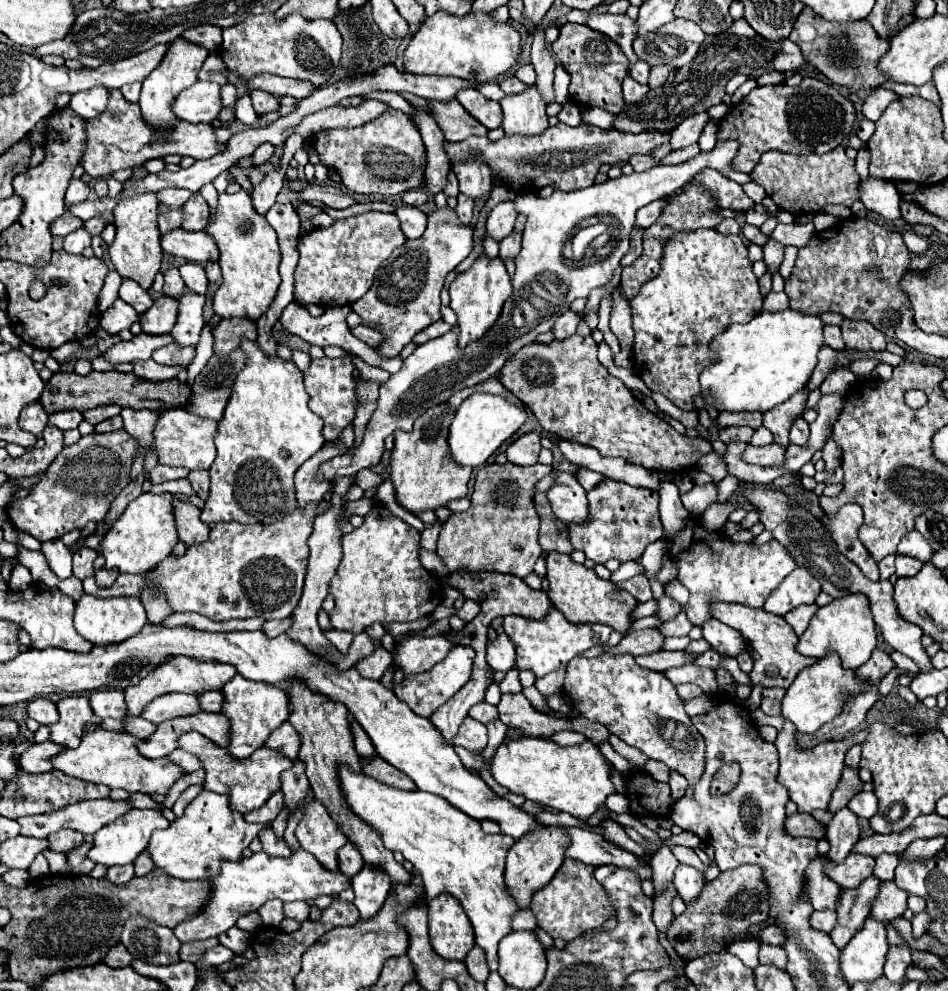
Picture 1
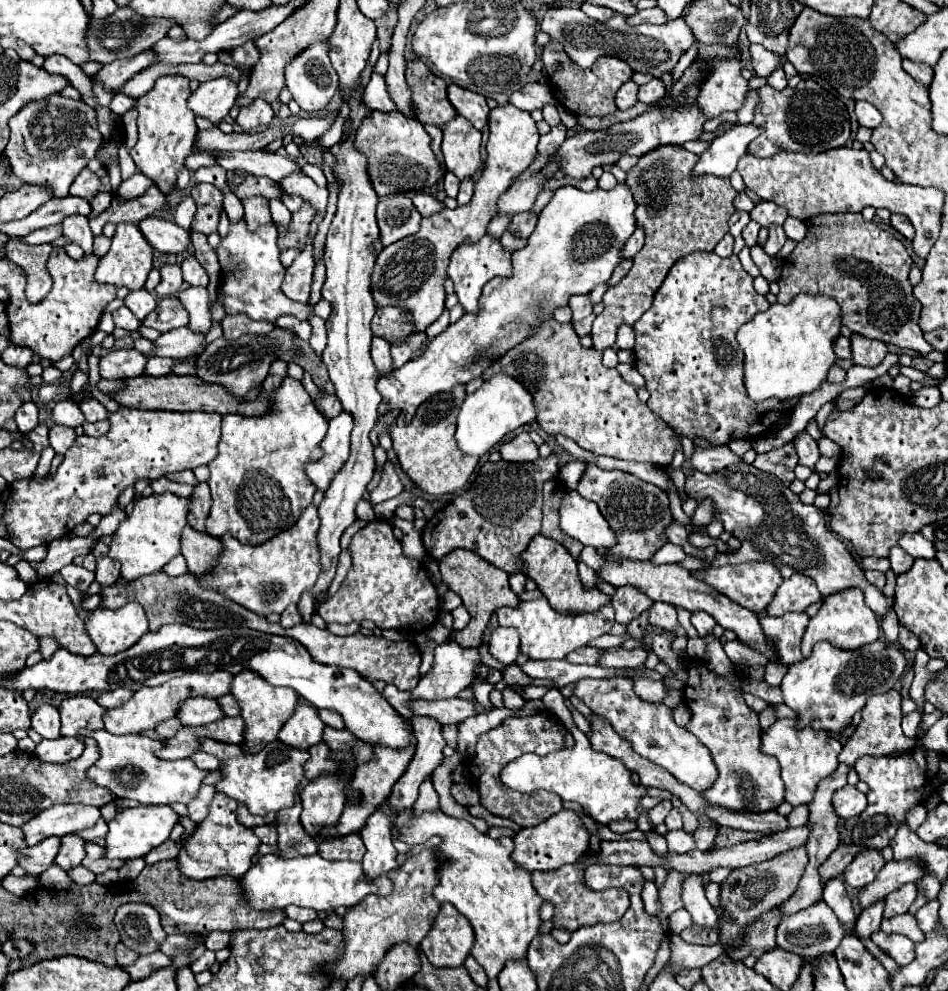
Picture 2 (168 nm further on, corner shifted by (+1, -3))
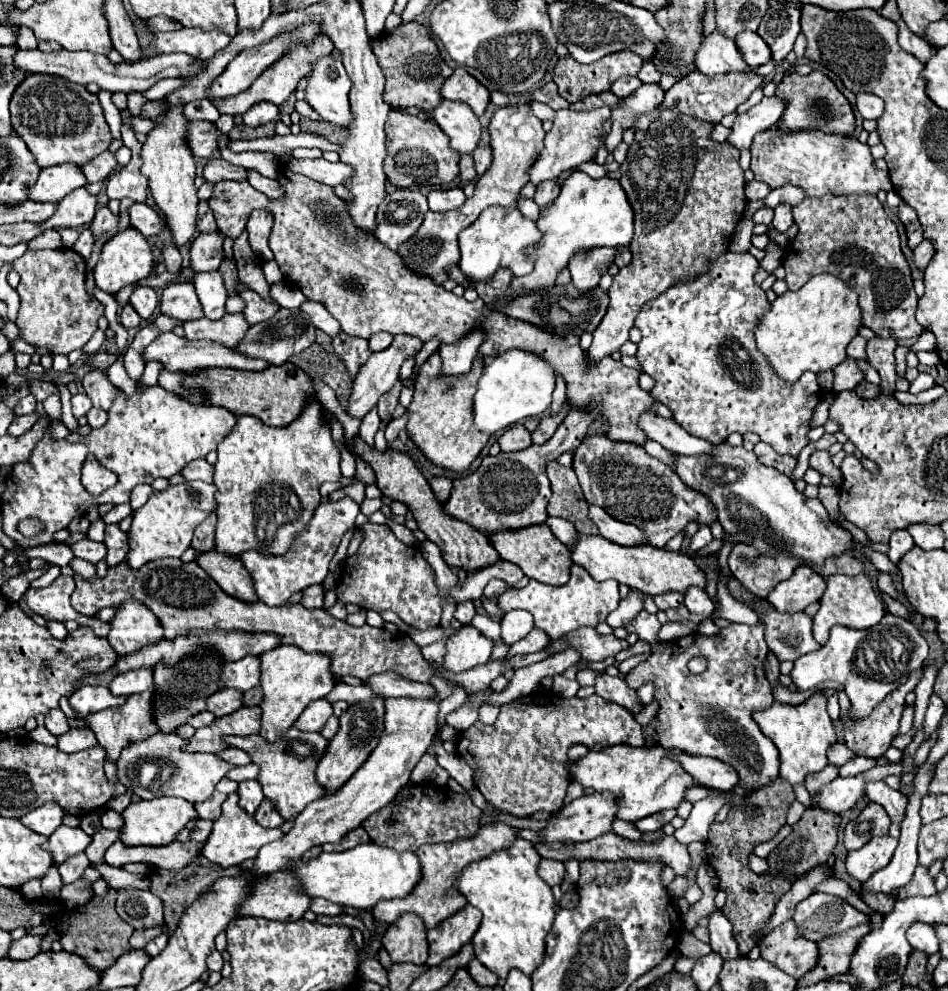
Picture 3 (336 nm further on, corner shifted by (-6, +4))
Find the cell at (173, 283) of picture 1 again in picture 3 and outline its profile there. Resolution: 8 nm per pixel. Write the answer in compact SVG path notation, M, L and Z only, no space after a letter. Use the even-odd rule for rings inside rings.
M164 246L162 256L164 256L164 264L166 264L168 272L180 272L182 270L182 256L180 256L176 246Z

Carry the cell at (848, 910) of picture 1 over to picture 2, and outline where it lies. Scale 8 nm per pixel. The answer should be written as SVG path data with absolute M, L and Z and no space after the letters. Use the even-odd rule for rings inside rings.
M889 861L885 863L885 867L877 873L875 881L871 881L871 885L865 885L859 891L859 905L861 909L883 901L891 891L899 889L901 885L909 883L909 881L919 881L923 877L923 869L919 869L919 863L915 861Z

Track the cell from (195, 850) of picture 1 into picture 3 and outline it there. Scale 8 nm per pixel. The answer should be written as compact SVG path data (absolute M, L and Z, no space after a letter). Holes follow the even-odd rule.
M230 794L226 798L226 802L222 804L222 816L214 822L214 830L210 834L210 838L206 840L204 844L204 850L202 854L210 860L210 862L216 862L224 868L228 866L238 866L240 862L244 860L254 860L258 850L272 842L272 840L278 840L282 838L282 830L280 828L274 828L274 830L268 830L268 828L260 828L258 822L254 820L254 816L250 816L248 812L244 812L240 806L238 806L238 794Z

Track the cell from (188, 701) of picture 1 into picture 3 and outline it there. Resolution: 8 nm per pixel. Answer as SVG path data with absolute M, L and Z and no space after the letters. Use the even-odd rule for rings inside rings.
M220 690L218 694L208 698L208 710L216 716L226 716L238 708L242 708L242 692L240 690Z

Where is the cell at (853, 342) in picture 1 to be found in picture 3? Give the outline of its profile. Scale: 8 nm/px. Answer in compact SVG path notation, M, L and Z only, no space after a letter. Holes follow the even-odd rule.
M872 338L868 340L868 362L876 368L880 374L880 392L890 394L894 392L894 380L896 380L896 362L894 362L894 350L896 350L894 338Z

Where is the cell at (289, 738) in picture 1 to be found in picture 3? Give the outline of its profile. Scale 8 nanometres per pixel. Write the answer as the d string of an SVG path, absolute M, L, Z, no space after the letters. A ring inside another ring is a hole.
M314 700L296 720L296 728L298 730L306 730L306 732L320 732L320 728L326 724L326 720L334 714L332 704L322 700Z

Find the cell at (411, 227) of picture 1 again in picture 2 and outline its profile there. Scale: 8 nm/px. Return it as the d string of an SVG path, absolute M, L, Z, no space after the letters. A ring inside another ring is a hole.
M405 195L383 197L377 205L377 223L383 245L391 245L407 235L415 235L419 231L419 221L419 211Z

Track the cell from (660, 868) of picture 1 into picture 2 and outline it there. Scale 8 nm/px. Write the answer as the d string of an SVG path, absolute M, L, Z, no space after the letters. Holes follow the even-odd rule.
M683 829L679 831L669 831L665 835L667 839L667 845L669 845L669 851L671 853L687 853L687 851L693 851L695 849L695 841L693 841L693 835L691 833L685 833Z

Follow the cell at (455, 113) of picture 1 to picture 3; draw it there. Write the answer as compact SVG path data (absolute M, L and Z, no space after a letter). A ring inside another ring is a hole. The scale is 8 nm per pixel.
M418 22L400 24L390 34L384 32L380 38L374 38L372 50L386 76L386 88L384 88L386 104L390 104L394 110L410 108L410 106L432 110L440 104L440 100L442 100L440 88L442 88L444 80L452 74L452 70L442 60L438 46L432 40L426 26L422 26Z

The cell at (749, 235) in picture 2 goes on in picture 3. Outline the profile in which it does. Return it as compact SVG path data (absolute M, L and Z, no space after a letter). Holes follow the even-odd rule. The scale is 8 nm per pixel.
M764 206L764 208L760 208L760 210L754 212L752 220L754 220L756 224L766 224L766 226L770 226L770 224L772 224L772 216L774 216L774 210L768 208L768 206Z

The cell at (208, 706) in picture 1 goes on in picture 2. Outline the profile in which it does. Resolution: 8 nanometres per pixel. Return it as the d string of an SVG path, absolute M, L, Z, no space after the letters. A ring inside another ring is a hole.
M223 695L223 697L219 697L217 703L219 703L219 707L223 709L225 715L229 715L229 717L239 715L239 705L237 705L237 701L235 701L231 695Z

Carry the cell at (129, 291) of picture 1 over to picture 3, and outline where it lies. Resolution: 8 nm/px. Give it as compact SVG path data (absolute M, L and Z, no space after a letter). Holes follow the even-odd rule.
M138 286L134 290L134 294L130 296L130 304L132 308L144 318L152 318L156 306L158 306L158 298L156 298L156 292L152 288L146 288L146 286Z

